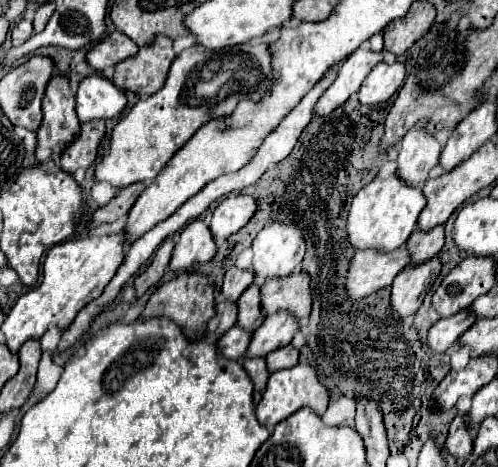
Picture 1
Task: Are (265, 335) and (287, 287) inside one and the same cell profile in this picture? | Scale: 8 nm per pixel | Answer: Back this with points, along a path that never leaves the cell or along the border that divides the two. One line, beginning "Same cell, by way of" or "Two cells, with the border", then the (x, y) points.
Two cells, with the border (267, 317), (278, 310), (288, 309), (302, 323)

